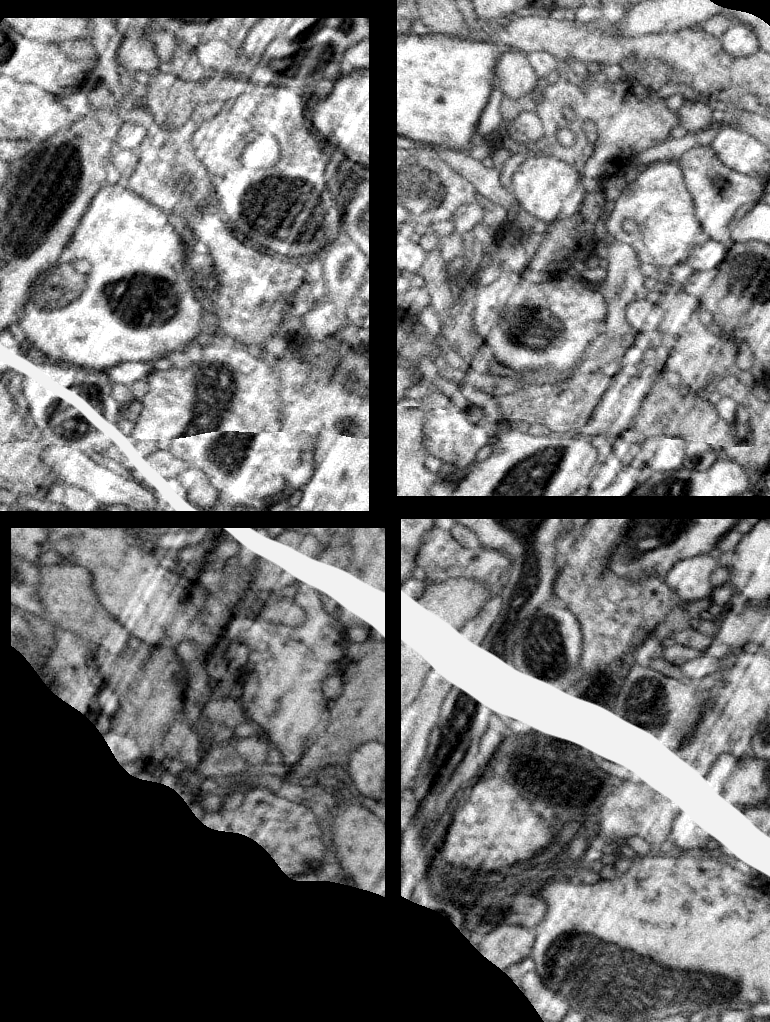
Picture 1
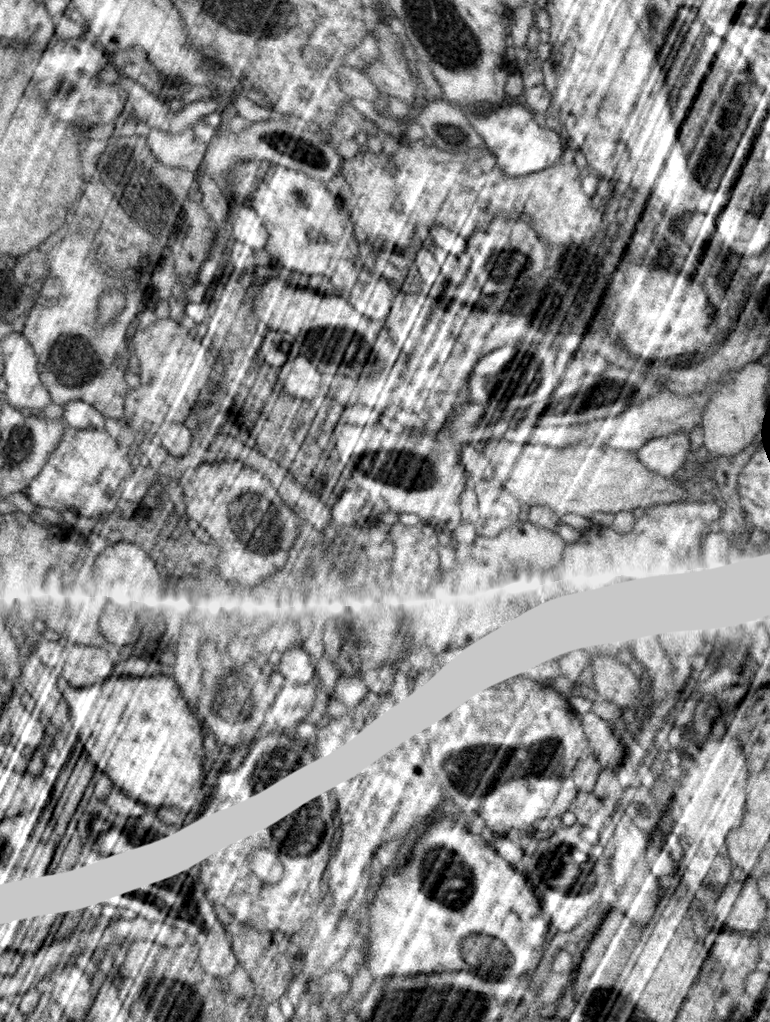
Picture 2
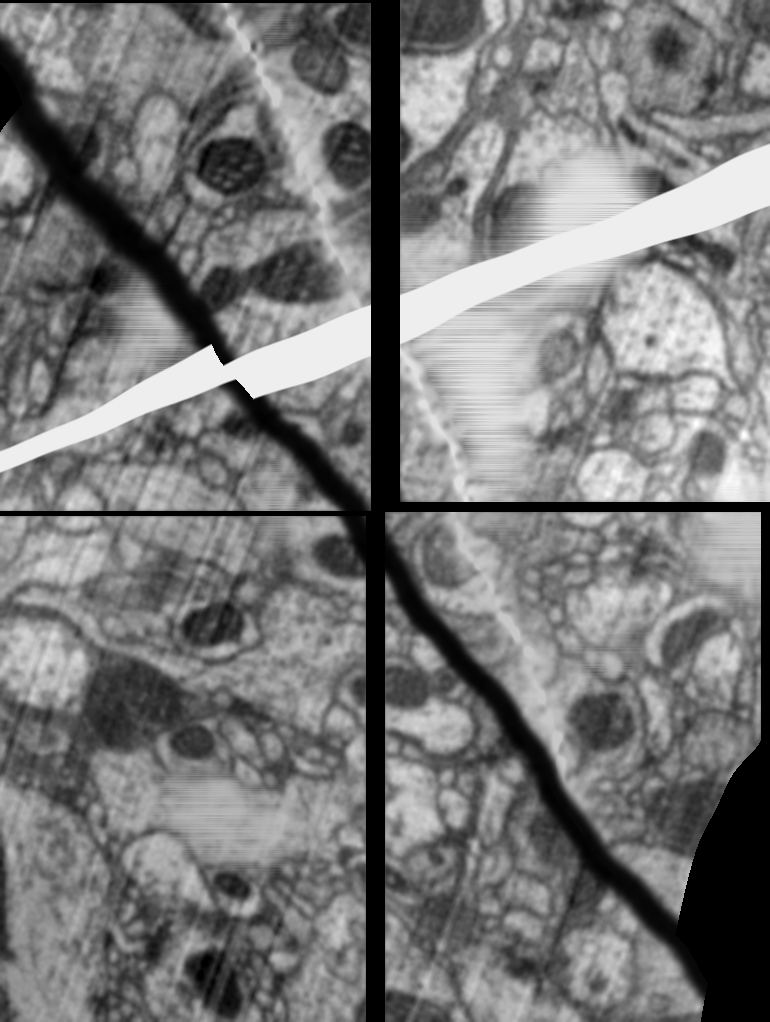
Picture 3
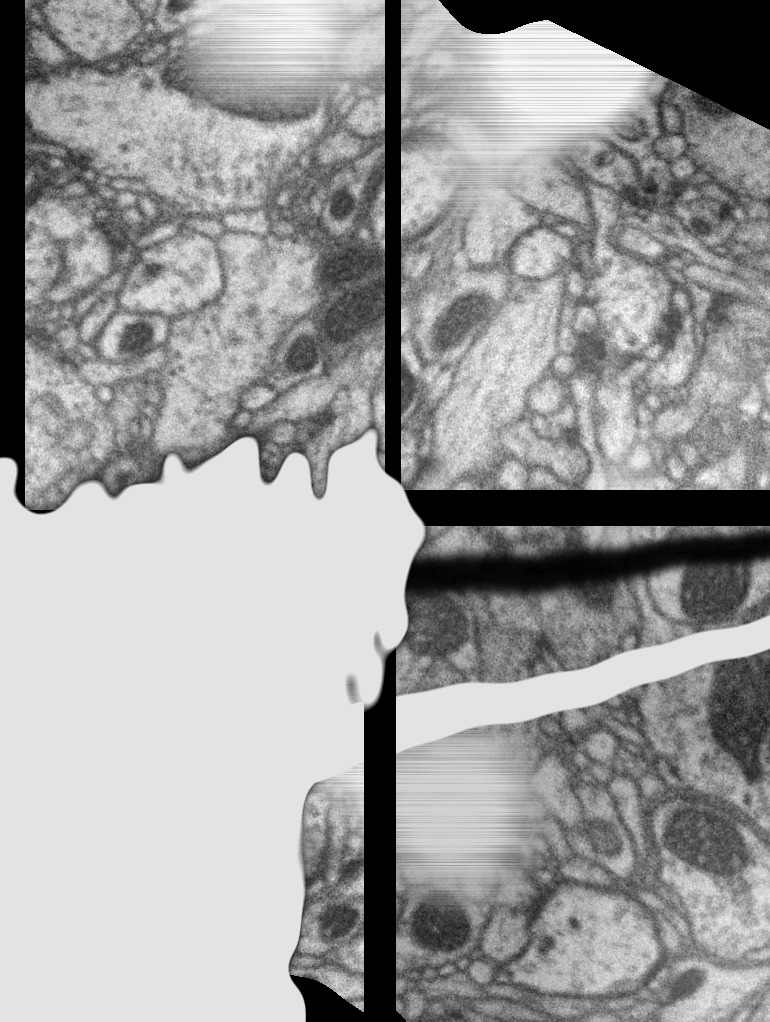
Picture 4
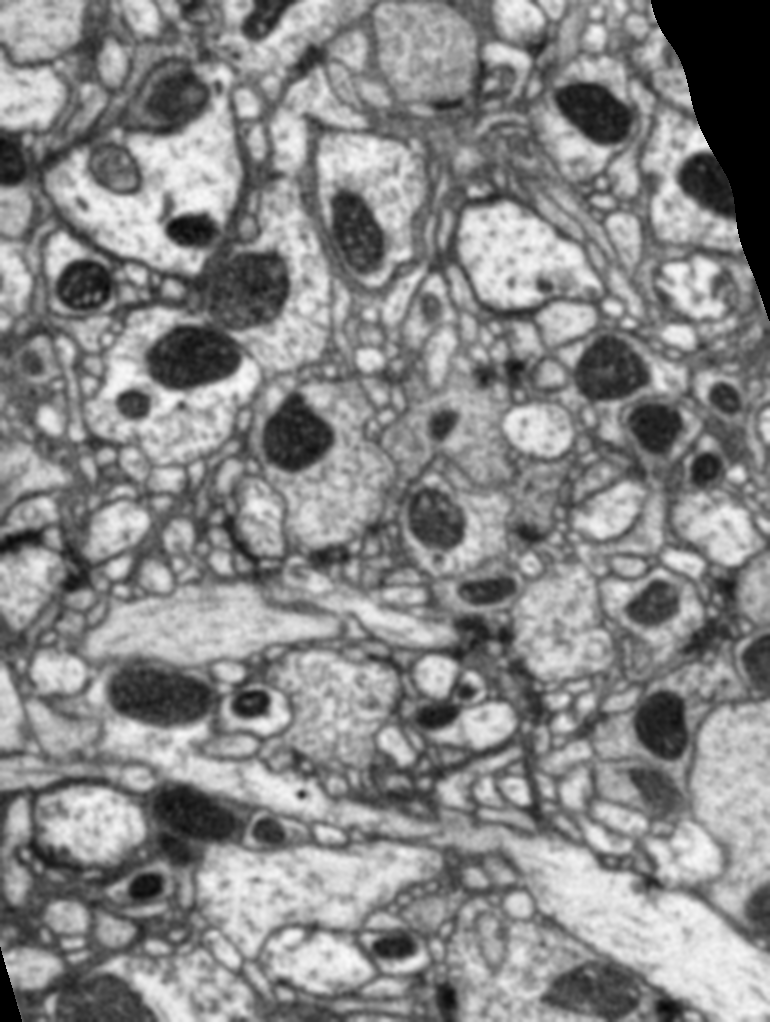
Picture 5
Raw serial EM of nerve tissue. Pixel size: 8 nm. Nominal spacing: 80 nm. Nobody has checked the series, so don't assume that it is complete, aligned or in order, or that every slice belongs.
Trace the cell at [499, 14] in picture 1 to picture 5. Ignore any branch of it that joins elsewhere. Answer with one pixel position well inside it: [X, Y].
[624, 231]

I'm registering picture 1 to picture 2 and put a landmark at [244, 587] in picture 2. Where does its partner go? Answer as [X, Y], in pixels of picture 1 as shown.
[486, 282]

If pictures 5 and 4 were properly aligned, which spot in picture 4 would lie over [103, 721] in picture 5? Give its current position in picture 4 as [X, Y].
[481, 260]

